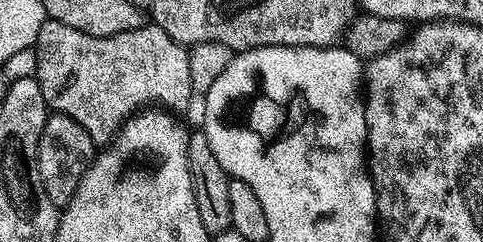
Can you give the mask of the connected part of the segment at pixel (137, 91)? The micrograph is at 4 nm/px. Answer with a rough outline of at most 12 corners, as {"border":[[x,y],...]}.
{"border":[[46,19],[35,78],[108,145],[146,106],[195,99],[186,45],[152,22],[96,36]]}

